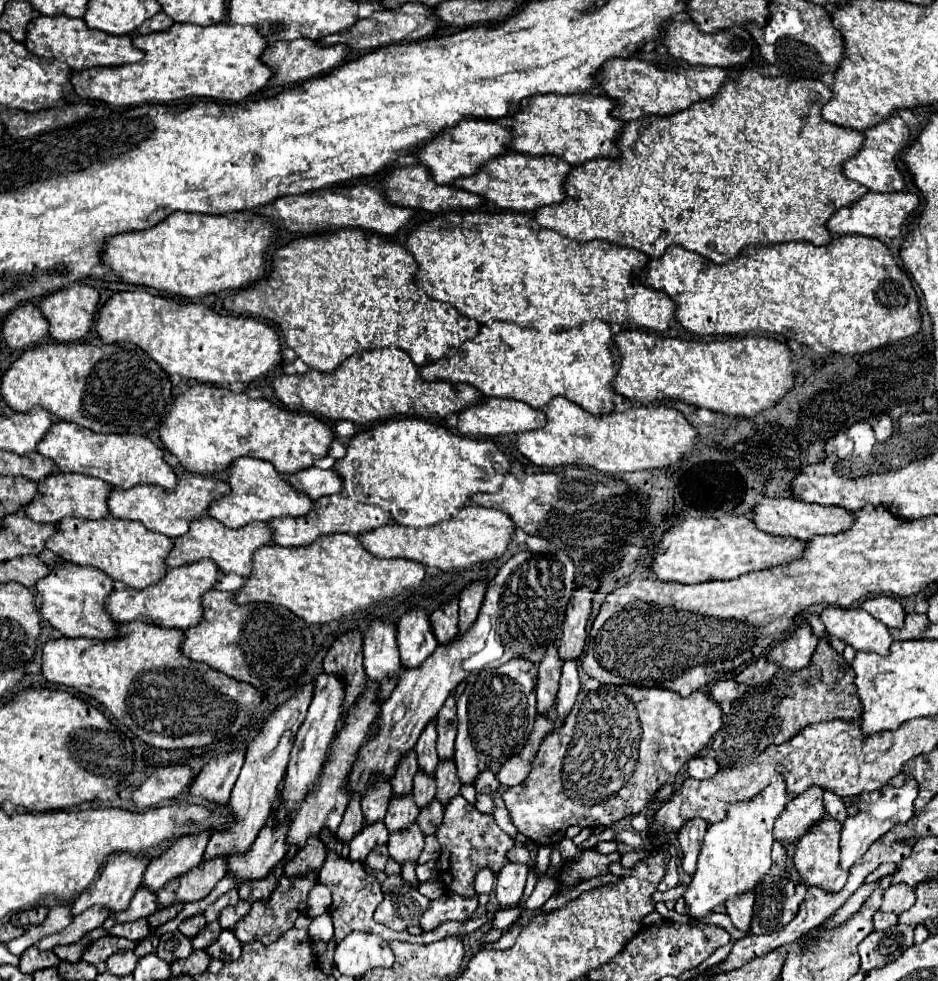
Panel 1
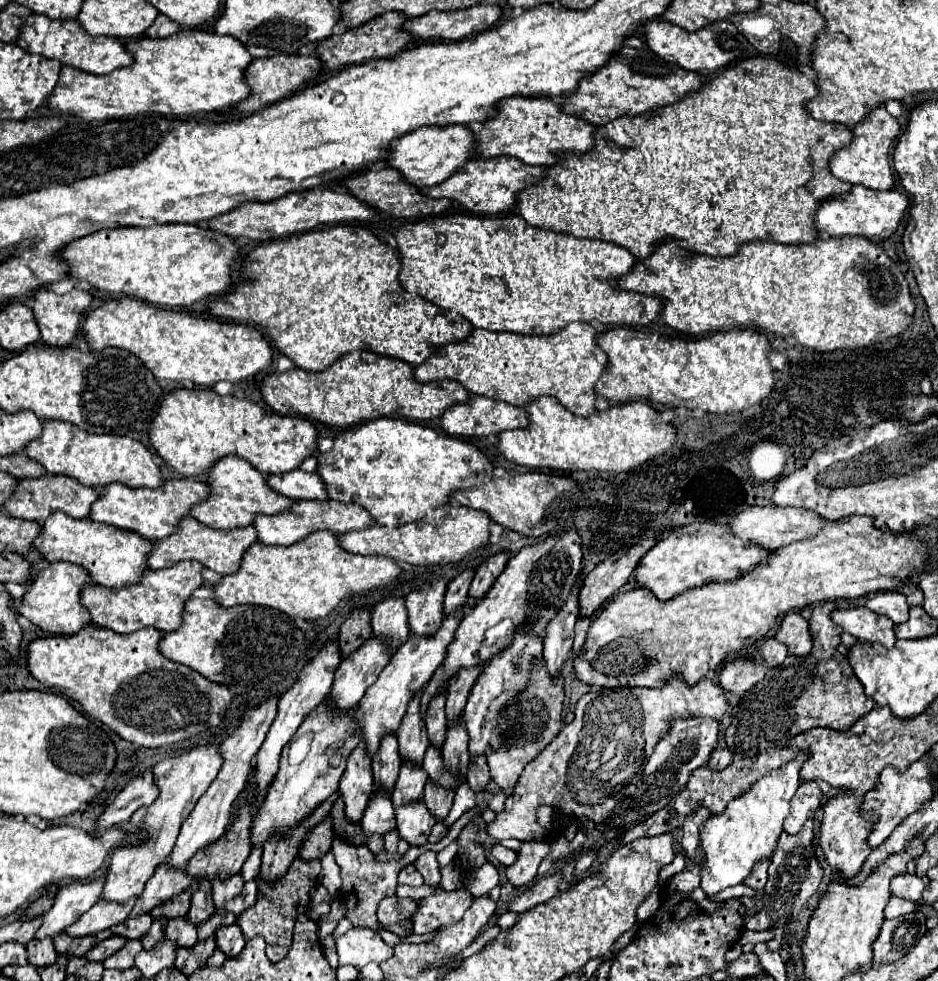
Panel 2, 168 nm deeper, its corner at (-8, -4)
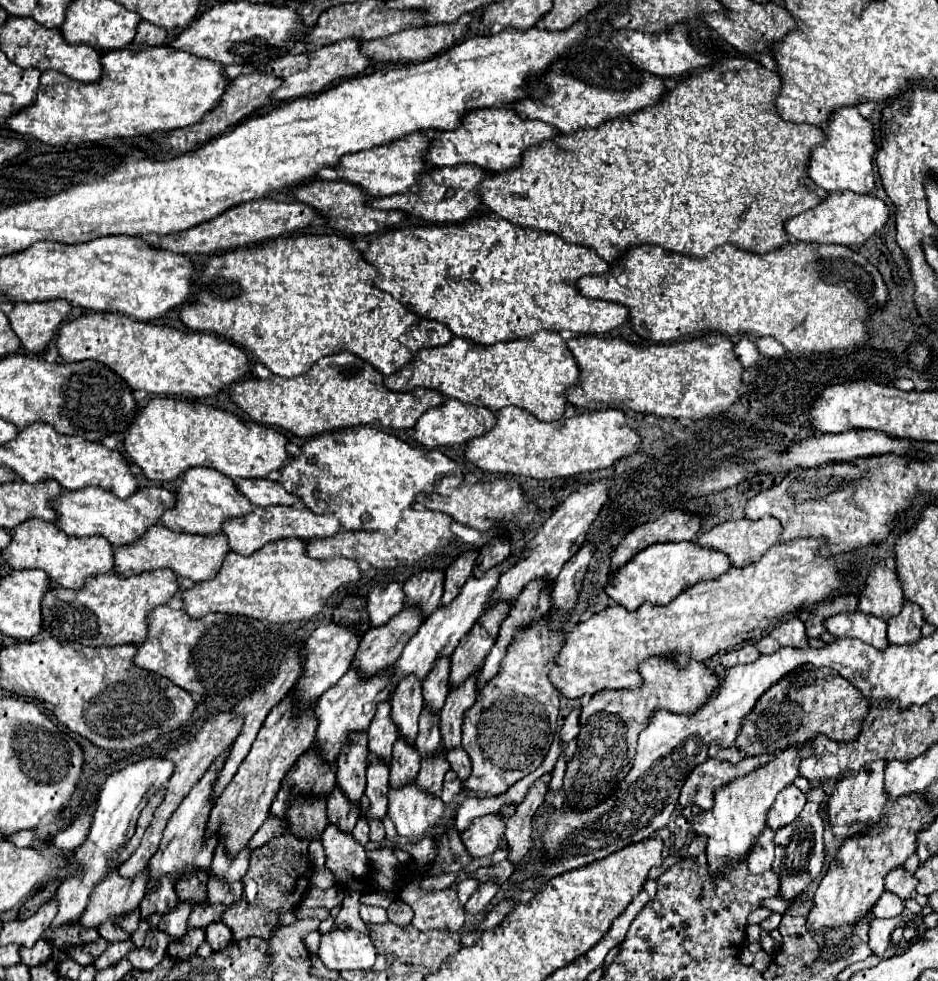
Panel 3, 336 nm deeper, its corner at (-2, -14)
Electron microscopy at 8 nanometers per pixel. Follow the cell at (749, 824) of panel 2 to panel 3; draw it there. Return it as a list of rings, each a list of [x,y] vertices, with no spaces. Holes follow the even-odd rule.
[[[792,746],[785,748],[777,755],[775,761],[771,761],[765,767],[755,769],[753,773],[731,781],[729,785],[721,787],[715,793],[715,807],[711,811],[703,811],[693,819],[693,829],[697,835],[707,837],[707,859],[711,867],[711,875],[719,877],[727,871],[727,863],[733,863],[735,859],[745,859],[749,851],[757,845],[757,839],[761,831],[767,827],[765,819],[769,813],[769,807],[773,805],[773,799],[781,789],[793,783],[793,779],[799,775],[798,752],[802,747]]]

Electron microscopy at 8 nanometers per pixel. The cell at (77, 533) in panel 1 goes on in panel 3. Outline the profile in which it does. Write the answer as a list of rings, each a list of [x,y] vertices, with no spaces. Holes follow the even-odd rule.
[[[29,519],[13,531],[9,547],[1,551],[1,557],[13,569],[43,569],[49,579],[67,589],[83,587],[85,579],[101,573],[113,573],[115,569],[115,547],[101,537],[71,537],[65,535],[55,523]]]

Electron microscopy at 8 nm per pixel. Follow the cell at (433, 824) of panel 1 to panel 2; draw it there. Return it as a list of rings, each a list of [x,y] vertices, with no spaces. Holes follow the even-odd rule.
[[[427,779],[425,791],[423,791],[423,801],[425,801],[427,809],[433,813],[433,817],[437,821],[443,821],[453,805],[453,795],[455,795],[455,789],[439,787],[435,781]]]

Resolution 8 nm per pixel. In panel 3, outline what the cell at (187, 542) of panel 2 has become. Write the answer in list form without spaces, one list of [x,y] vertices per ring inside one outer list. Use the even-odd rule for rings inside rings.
[[[155,525],[147,531],[145,537],[137,539],[131,545],[117,547],[115,549],[115,573],[131,577],[139,575],[141,571],[157,571],[157,569],[173,569],[179,577],[189,577],[197,583],[213,579],[223,565],[225,555],[229,553],[229,543],[225,535],[189,535],[189,533],[175,533],[171,529],[165,529],[163,525]]]

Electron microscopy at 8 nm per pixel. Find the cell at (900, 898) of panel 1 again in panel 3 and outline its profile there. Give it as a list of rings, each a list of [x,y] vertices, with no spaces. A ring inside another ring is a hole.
[[[903,867],[893,869],[887,877],[885,877],[885,887],[889,893],[897,895],[899,899],[911,899],[915,895],[915,887],[917,887],[917,879],[913,875],[909,875]]]

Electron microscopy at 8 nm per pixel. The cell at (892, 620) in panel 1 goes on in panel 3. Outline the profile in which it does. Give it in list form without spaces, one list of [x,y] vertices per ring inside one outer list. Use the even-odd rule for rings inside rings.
[[[883,563],[873,567],[867,587],[859,599],[859,609],[865,615],[875,615],[889,619],[893,615],[899,615],[903,607],[903,589],[897,581],[897,575],[889,571]]]

